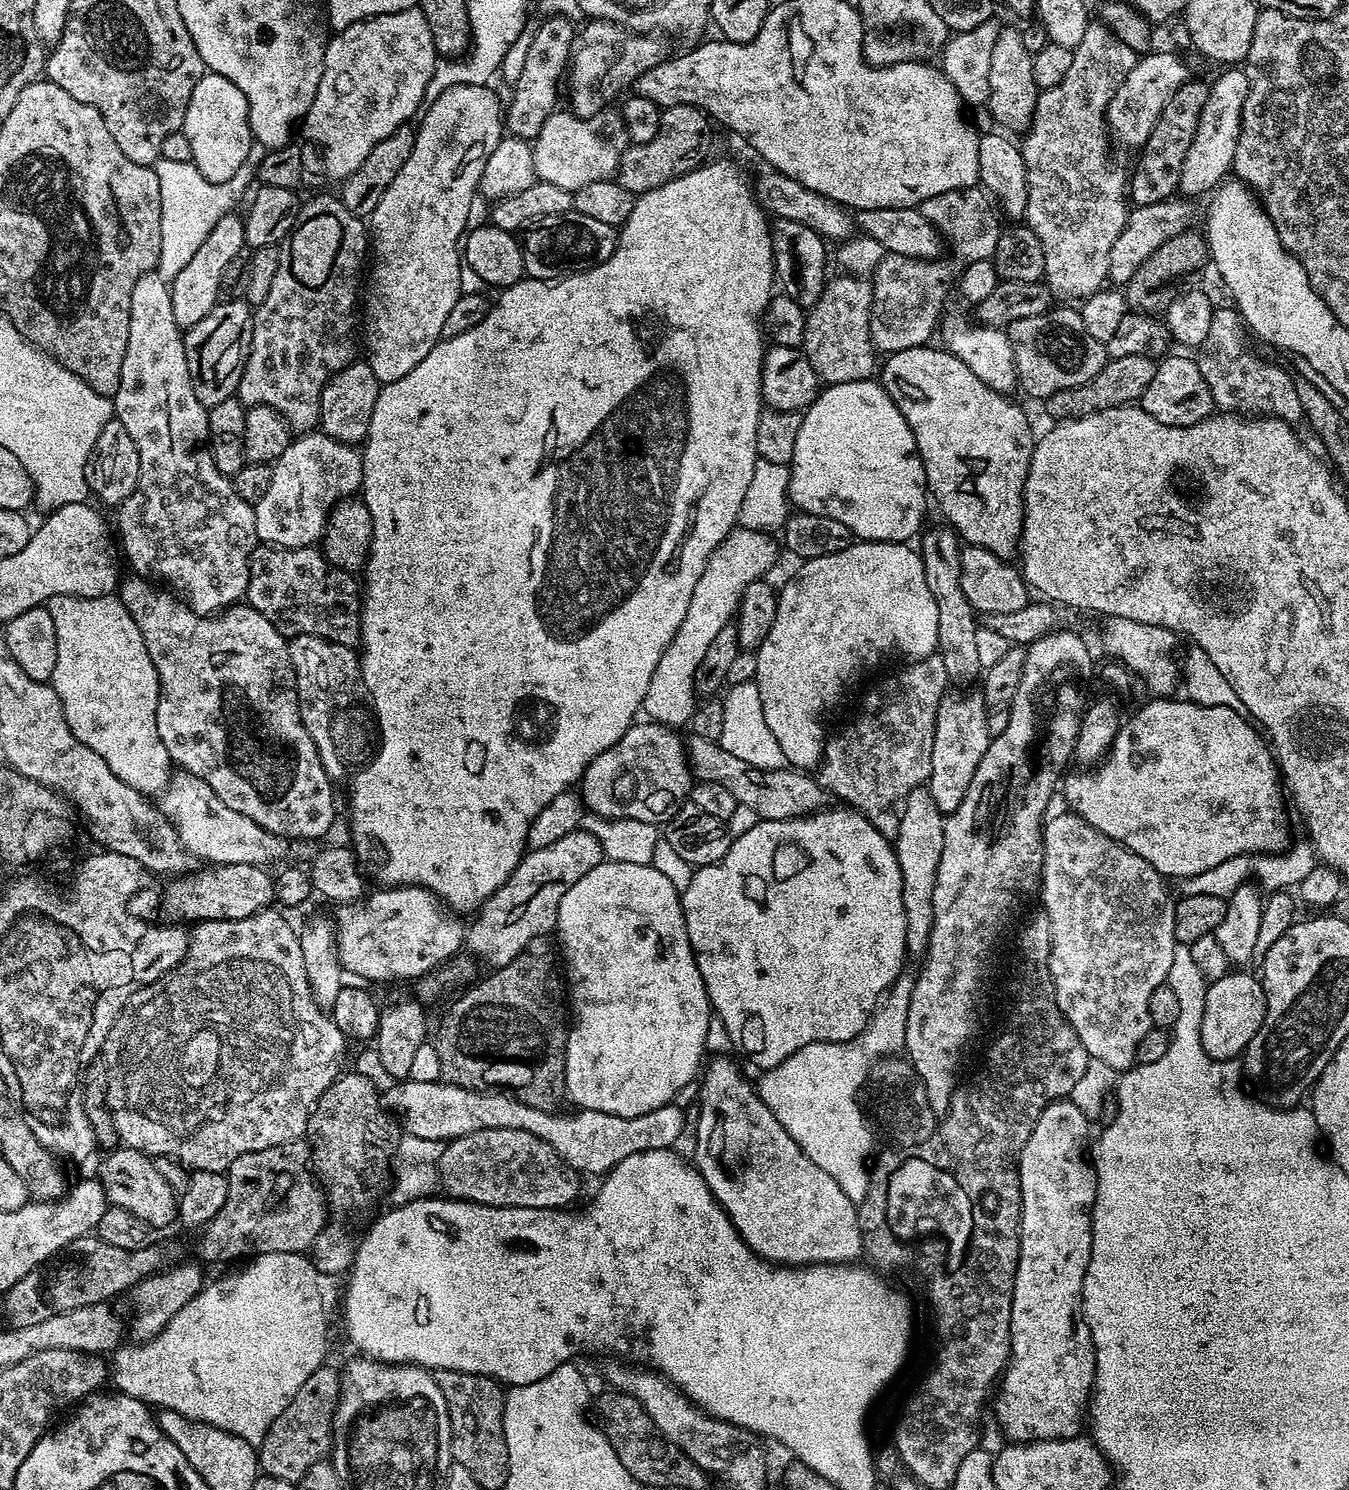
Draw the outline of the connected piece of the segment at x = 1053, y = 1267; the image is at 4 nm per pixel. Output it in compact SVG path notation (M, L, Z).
M1065 1098L1055 1104L1047 1104L1034 1122L1034 1130L1030 1130L1030 1138L1026 1138L1026 1146L1018 1157L1020 1169L1020 1261L1016 1267L1014 1290L1012 1291L1012 1313L1010 1314L1010 1330L1008 1337L1012 1343L1007 1365L998 1384L996 1396L996 1420L1000 1428L1009 1437L1009 1441L1018 1444L1030 1444L1034 1440L1069 1440L1071 1436L1081 1435L1080 1419L1085 1419L1086 1409L1090 1404L1092 1382L1096 1380L1096 1351L1090 1338L1090 1330L1084 1321L1082 1310L1082 1282L1086 1274L1086 1266L1090 1266L1090 1250L1092 1249L1092 1207L1096 1201L1096 1170L1093 1161L1084 1151L1089 1151L1088 1124L1090 1117L1071 1099Z

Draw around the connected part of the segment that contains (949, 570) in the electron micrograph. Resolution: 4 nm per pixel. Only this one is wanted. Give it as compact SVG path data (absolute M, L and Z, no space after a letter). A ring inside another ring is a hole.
M951 527L932 528L928 533L925 531L919 537L918 551L920 553L920 561L922 562L922 570L926 574L926 586L930 586L930 595L934 598L934 606L938 606L938 659L946 662L946 674L953 681L956 680L957 685L968 686L971 680L979 681L982 676L980 667L980 659L978 658L978 613L975 608L970 606L970 602L966 598L965 591L962 590L962 582L960 581L960 549L962 541Z

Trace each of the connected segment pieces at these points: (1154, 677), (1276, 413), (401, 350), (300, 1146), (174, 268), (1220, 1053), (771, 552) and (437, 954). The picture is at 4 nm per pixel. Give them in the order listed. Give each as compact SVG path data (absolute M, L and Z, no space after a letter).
M1109 617L1104 622L1102 644L1111 659L1118 660L1132 671L1142 675L1150 693L1156 698L1168 698L1180 684L1180 668L1172 658L1172 650L1178 641L1177 633L1164 627L1154 627L1149 624L1134 622L1133 619Z
M1227 307L1213 311L1210 334L1206 334L1198 349L1202 378L1206 378L1206 386L1210 386L1213 405L1228 414L1267 414L1291 425L1295 425L1296 420L1303 421L1304 411L1302 402L1298 402L1298 390L1294 390L1293 373L1259 356L1244 337L1246 328L1240 313L1235 307Z
M371 216L370 217L370 256L376 261L372 264L372 285L368 288L368 297L363 297L362 312L364 308L364 338L366 340L366 362L374 371L375 377L383 385L397 381L403 375L412 372L414 366L420 365L434 345L442 338L443 323L450 314L454 302L460 297L460 266L462 263L462 237L469 227L470 220L424 220L424 216Z
M303 1139L244 1154L231 1163L226 1175L226 1203L222 1210L218 1210L218 1214L214 1214L212 1221L204 1225L199 1233L200 1241L196 1244L196 1252L205 1265L228 1264L231 1260L243 1261L245 1258L265 1256L271 1252L307 1253L308 1247L316 1244L318 1234L329 1223L330 1205L312 1166L311 1145Z
M254 146L246 162L238 166L238 174L234 174L234 178L226 182L210 182L202 178L202 174L191 160L156 161L154 167L158 176L158 194L162 206L160 207L160 253L154 270L163 280L171 282L174 278L178 278L178 274L186 267L186 262L194 258L198 246L206 242L206 234L210 234L210 230L218 226L218 218L222 218L237 207L235 204L243 198L244 191L246 196L253 187L256 169L265 153L265 149Z
M1229 970L1222 978L1209 983L1206 1006L1200 1023L1200 1037L1206 1054L1211 1056L1213 1060L1231 1060L1239 1057L1247 1049L1248 1044L1254 1038L1254 1034L1258 1034L1258 1030L1264 1021L1264 1015L1268 1009L1264 985L1257 977L1255 980L1251 976L1251 974L1253 975L1251 971L1248 971L1249 973L1244 971L1248 970Z
M737 526L708 555L702 578L698 578L694 594L687 604L686 618L682 618L682 626L678 626L670 646L666 646L658 662L658 670L654 670L654 678L650 678L650 690L646 690L642 709L649 721L673 730L679 729L679 724L687 725L691 721L698 703L694 690L694 670L700 668L702 654L706 654L718 630L722 630L722 626L735 617L748 584L761 579L764 571L775 562L776 544L772 539L769 533Z
M388 886L376 891L380 892L363 902L342 904L335 909L337 953L345 973L353 972L364 980L416 982L461 951L466 940L465 925L446 911L433 892L415 886Z

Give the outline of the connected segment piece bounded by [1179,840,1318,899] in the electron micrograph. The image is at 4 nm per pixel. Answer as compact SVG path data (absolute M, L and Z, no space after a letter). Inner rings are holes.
M1302 840L1292 848L1287 847L1283 852L1275 853L1248 853L1246 855L1235 855L1228 858L1218 866L1203 871L1202 874L1183 877L1179 893L1190 896L1192 894L1214 894L1215 897L1228 899L1241 885L1249 883L1255 877L1257 885L1267 893L1292 890L1299 887L1304 878L1318 865L1318 857L1315 848L1309 841Z

